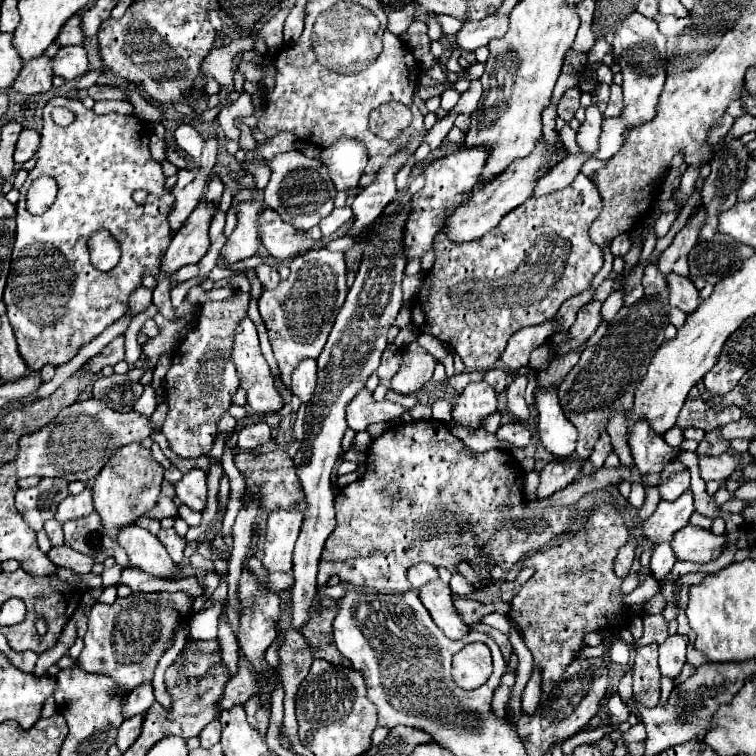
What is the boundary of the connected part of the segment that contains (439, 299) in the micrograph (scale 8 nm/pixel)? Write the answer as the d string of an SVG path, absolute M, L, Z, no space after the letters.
M579 173L575 181L549 195L529 199L521 207L509 211L495 229L485 233L481 239L469 243L453 243L445 231L439 231L433 239L433 249L437 253L433 269L425 275L419 301L423 309L423 323L419 329L431 333L443 343L461 341L461 359L467 369L487 371L497 363L509 337L521 327L539 325L553 319L563 301L585 291L591 279L603 267L603 251L589 239L587 229L601 211L601 197L597 187Z

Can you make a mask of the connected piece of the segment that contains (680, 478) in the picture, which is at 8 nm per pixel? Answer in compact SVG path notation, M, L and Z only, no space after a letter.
M687 469L673 473L665 483L659 485L661 499L667 499L667 501L675 501L687 489L689 489L689 471Z

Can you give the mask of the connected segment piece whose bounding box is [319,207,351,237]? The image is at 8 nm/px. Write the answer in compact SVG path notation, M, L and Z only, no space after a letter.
M339 207L339 209L333 209L321 223L321 231L323 231L323 237L329 237L331 233L335 233L341 225L345 225L347 221L351 219L351 209L349 207Z

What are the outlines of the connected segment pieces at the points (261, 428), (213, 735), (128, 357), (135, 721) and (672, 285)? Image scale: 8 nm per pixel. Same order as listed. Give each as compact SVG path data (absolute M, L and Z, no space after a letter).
M263 421L241 429L239 435L237 435L237 445L241 449L245 449L245 451L255 449L259 445L265 445L269 441L271 441L271 427L267 423L263 423Z
M215 719L213 723L209 723L209 725L199 733L199 739L201 739L201 747L203 747L203 749L209 749L209 747L213 747L215 743L219 743L219 739L221 739L221 723L219 723L219 719Z
M133 319L131 325L127 327L127 331L123 333L123 335L125 335L125 361L127 361L127 363L135 363L135 361L141 357L141 345L139 345L137 339L135 339L135 333L139 331L141 325L143 325L143 321Z
M143 713L121 723L121 727L117 731L117 743L115 743L119 747L119 751L125 751L137 739L137 735L141 731L141 723L143 723Z
M669 275L667 289L669 289L669 303L673 307L679 307L685 313L693 313L695 307L699 305L699 291L693 287L691 279L685 279L681 275Z

